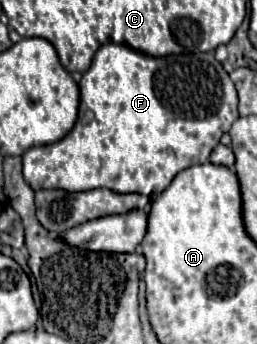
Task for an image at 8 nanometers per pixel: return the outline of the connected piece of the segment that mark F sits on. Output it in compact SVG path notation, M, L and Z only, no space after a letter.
M110 42L98 48L92 66L84 72L78 86L80 108L74 128L58 142L34 146L22 154L24 180L34 192L44 188L66 192L110 188L112 192L138 192L156 198L180 170L208 162L220 136L228 132L238 118L234 82L214 58L214 52L154 58L126 44Z

